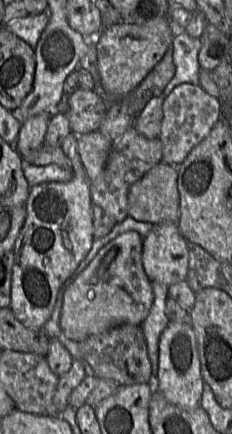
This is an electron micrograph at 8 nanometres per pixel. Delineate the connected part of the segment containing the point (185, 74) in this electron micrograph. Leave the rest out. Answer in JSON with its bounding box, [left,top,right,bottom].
[160,31,201,99]

